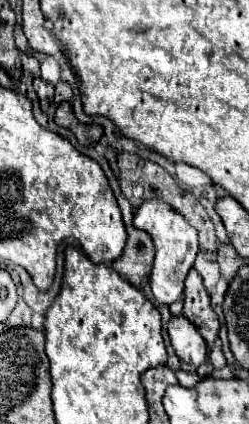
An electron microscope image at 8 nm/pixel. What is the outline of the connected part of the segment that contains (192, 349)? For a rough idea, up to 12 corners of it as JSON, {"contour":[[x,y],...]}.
{"contour":[[184,316],[168,324],[176,356],[200,366],[206,342]]}

